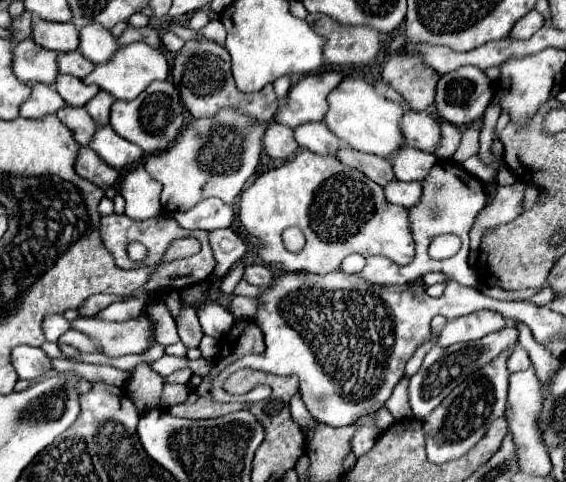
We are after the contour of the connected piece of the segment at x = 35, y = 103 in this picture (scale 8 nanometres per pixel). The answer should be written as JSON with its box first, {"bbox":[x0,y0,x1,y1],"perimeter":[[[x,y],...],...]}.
{"bbox":[20,84,66,118],"perimeter":[[[34,84],[32,86],[32,96],[20,108],[20,116],[40,118],[40,116],[56,114],[64,106],[66,106],[66,102],[60,98],[56,88],[52,88],[48,84]]]}

